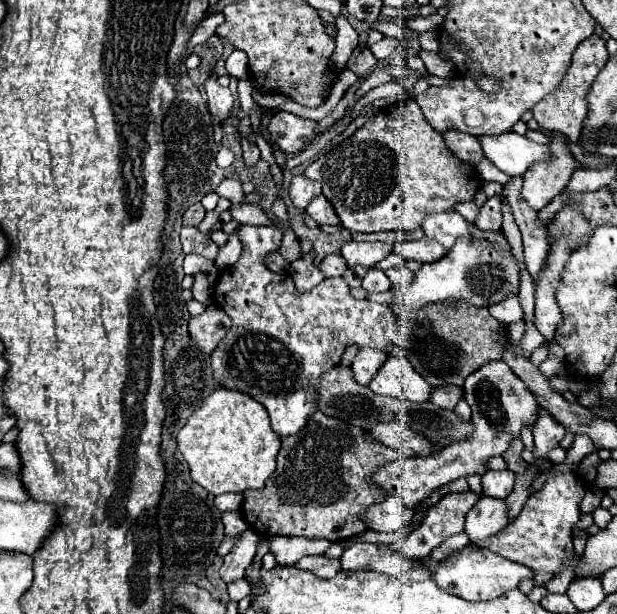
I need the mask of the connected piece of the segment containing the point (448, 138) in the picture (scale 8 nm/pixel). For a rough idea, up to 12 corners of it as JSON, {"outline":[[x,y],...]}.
{"outline":[[459,131],[443,133],[447,147],[465,163],[483,157],[479,139]]}

